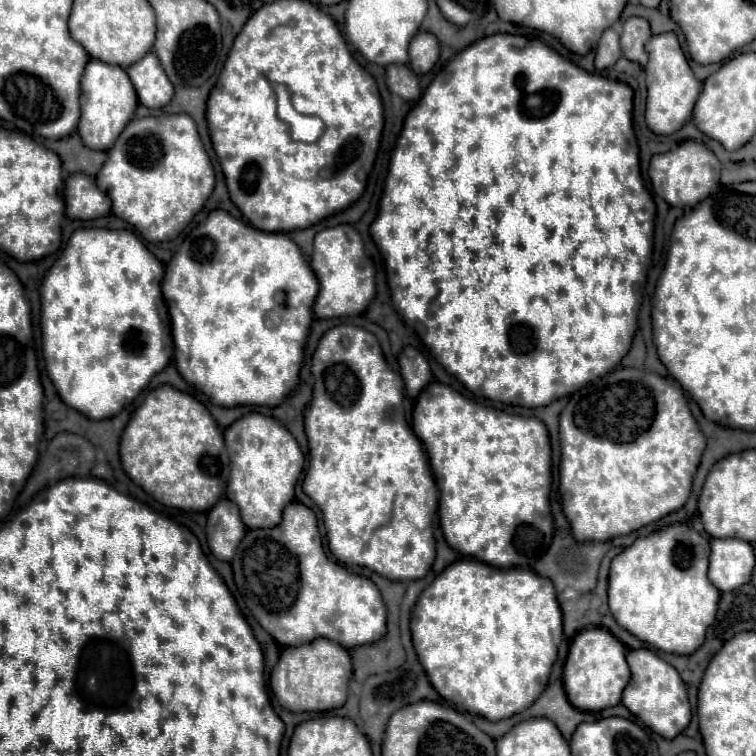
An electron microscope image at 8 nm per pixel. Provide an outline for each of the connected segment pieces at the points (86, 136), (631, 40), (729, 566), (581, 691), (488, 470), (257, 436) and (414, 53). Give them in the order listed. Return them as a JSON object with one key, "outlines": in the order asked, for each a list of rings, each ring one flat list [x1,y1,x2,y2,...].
{"outlines":[[[89,59,85,73,81,77,81,121,79,121,79,135,83,143,91,149,107,151,125,125,131,121,137,109,135,89,131,79,127,77,125,69,119,65,109,65,97,59]],[[629,17,623,23,623,33,621,33,621,49,623,55,629,61,635,61,639,65,647,63,647,53,645,53,645,43,651,39,649,23,643,17]],[[711,539,709,581,721,593,749,583,753,567,755,555,751,543,739,539]],[[587,627,574,636,563,671,565,693,571,705,581,711,601,711,605,707,619,705,629,677,631,673,625,661,625,645,607,629]],[[433,381,423,389,415,403,411,427,429,455,429,465,439,487,439,521,451,549,457,549,461,555,475,557,487,565,507,569,517,567,515,535,521,525,535,527,543,533,543,537,547,537,547,541,551,539,551,447,549,433,539,419,473,403,449,385]],[[251,413,225,429,225,447,231,459,227,499,237,503,249,529,275,527,281,521,283,507,293,501,295,483,303,471,303,453,295,437,277,419]],[[419,31,409,43,409,65,417,75,425,75,439,57,439,41,433,33]]]}

